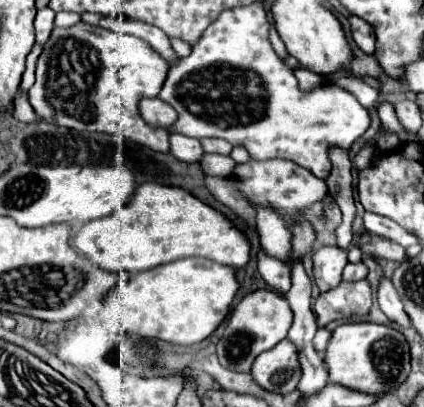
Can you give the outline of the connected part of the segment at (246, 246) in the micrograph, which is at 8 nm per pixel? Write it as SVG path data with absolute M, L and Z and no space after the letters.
M159 183L139 185L133 193L133 199L125 207L107 217L85 223L75 233L73 247L77 249L77 254L89 257L85 259L91 259L101 269L123 269L127 273L147 271L183 257L205 257L241 269L251 257L249 237L237 229L227 215L219 213L181 187Z

